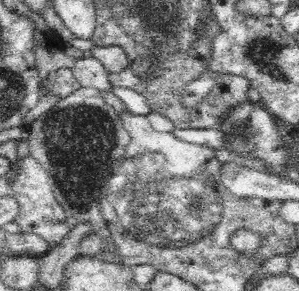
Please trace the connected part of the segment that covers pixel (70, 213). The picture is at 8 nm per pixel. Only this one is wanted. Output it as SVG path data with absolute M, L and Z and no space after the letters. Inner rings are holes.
M81 87L69 96L62 98L54 108L50 108L38 120L27 128L28 145L30 145L29 156L40 162L42 169L48 173L53 182L53 191L60 205L64 208L67 217L74 217L78 224L89 224L89 234L100 235L100 253L111 253L115 251L116 243L112 240L108 224L101 214L100 188L104 180L110 176L112 164L124 156L131 136L125 130L119 114L113 106L107 103L103 94L94 88Z

